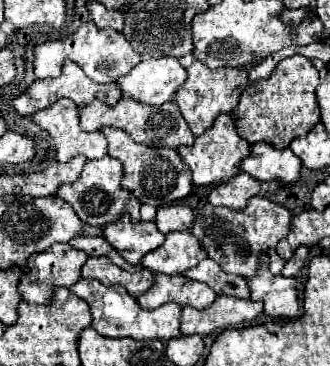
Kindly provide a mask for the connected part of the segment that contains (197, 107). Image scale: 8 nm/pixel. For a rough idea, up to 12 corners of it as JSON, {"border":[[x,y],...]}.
{"border":[[247,67],[187,69],[175,103],[193,135],[231,113]]}

